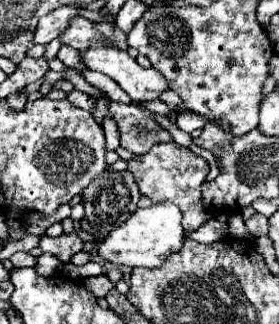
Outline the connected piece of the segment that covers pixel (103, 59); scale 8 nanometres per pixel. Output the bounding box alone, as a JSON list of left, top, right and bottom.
[81,39,169,101]

